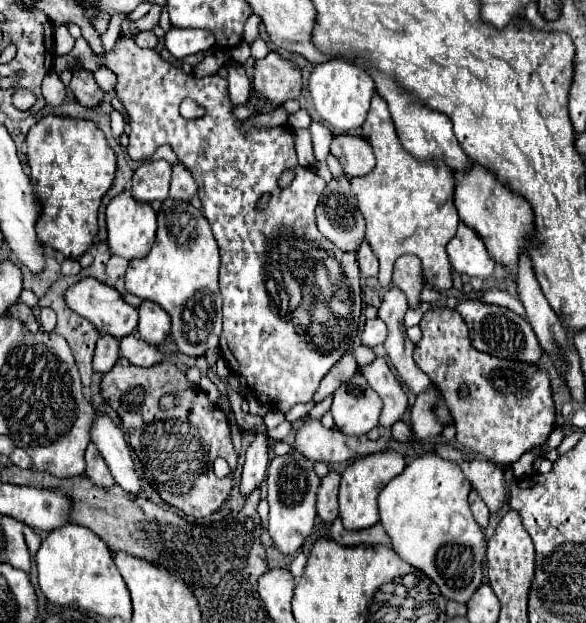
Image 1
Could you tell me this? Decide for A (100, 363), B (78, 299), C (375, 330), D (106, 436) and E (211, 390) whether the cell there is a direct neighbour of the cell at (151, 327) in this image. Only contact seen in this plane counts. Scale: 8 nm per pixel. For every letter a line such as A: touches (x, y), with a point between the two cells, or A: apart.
A: apart
B: touches (138, 319)
C: apart
D: apart
E: apart

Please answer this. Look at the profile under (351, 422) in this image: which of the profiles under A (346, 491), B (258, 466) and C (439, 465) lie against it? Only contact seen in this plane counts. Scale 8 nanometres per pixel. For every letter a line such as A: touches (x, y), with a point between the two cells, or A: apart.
A: apart
B: apart
C: apart

